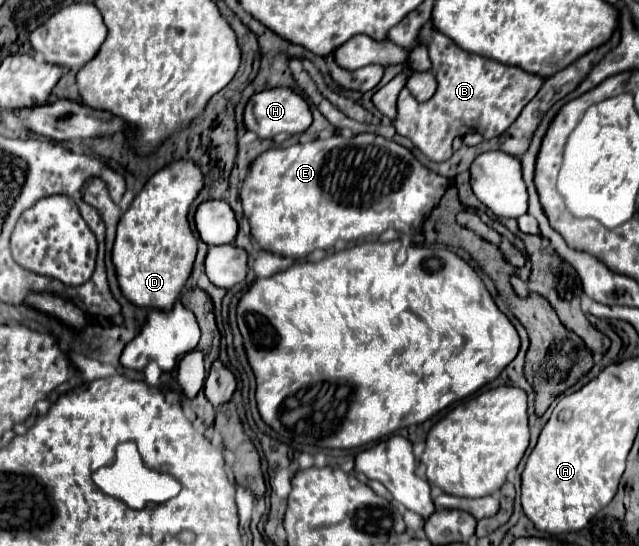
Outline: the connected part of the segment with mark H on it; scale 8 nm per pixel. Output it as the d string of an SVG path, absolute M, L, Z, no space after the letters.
M276 87L276 89L266 89L248 101L244 109L244 123L250 131L256 131L260 139L274 139L278 133L296 135L306 131L312 125L312 113L306 99L300 93L288 87Z

